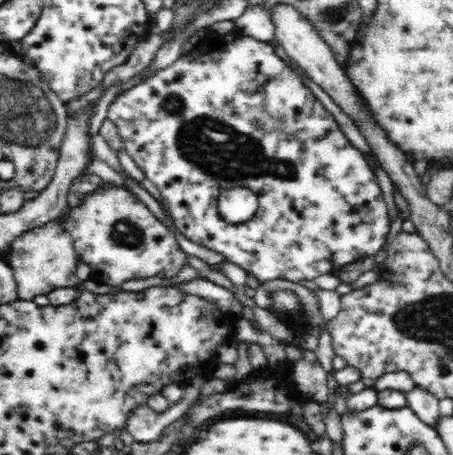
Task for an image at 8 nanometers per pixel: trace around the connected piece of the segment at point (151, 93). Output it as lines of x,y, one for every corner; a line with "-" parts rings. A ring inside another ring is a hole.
207,30
205,39
189,54
180,56
168,68
161,69
154,76
134,85
116,98
109,106
107,119
118,129
124,144
123,149
142,170
146,180
150,180
161,192
164,200
168,202
177,230
188,240
222,254
223,260
238,264
262,283
267,280
276,280
276,278
300,282
300,280
312,280
322,274
337,274
347,264
352,264
362,258
376,256
376,253
384,248
384,244
388,240
388,234
392,228
388,203
383,197
377,176
368,164
366,156
355,145
352,145
334,116
312,93
297,71
278,56
270,43
254,40
238,32
224,36
218,35
216,31
-
236,187
249,188
254,194
260,194
258,196
259,207
250,220
240,224
230,224
219,213
218,199
222,190

